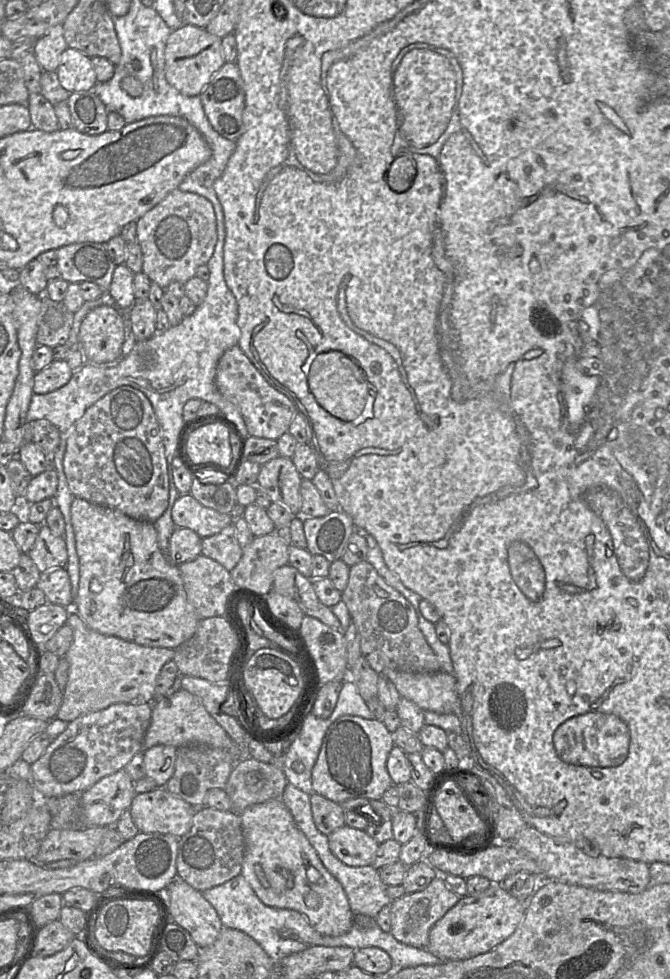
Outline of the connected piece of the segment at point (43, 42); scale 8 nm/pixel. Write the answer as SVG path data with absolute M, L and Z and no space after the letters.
M61 24L52 27L34 44L34 54L42 71L56 72L60 56L68 48Z

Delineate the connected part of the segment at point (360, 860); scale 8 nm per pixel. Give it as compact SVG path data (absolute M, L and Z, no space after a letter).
M344 825L328 835L331 852L348 866L369 866L379 843L364 830Z

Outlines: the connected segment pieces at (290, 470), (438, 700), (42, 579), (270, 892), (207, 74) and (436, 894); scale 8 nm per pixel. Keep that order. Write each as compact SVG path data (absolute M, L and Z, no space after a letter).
M278 455L261 465L255 486L263 489L272 502L281 503L294 515L300 515L301 481L292 459Z
M384 669L379 675L387 677L402 698L413 702L423 711L460 713L460 697L454 674L444 671L412 673Z
M55 567L40 573L36 587L43 591L47 602L72 609L74 599L71 582L65 567Z
M282 798L247 807L239 816L245 841L241 875L258 898L267 906L304 914L311 926L322 935L347 933L354 917L347 895L298 828Z
M182 25L172 30L165 46L165 77L168 83L185 96L200 96L214 74L226 63L222 51L222 38L205 28Z
M438 875L424 890L405 894L391 902L390 933L397 941L405 945L426 949L430 930L438 920L458 903L460 898L446 885L443 876Z

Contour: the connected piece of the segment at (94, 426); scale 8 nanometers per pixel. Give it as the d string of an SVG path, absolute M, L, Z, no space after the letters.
M118 387L86 409L71 427L63 468L74 497L154 523L169 501L167 461L152 404L140 390Z

